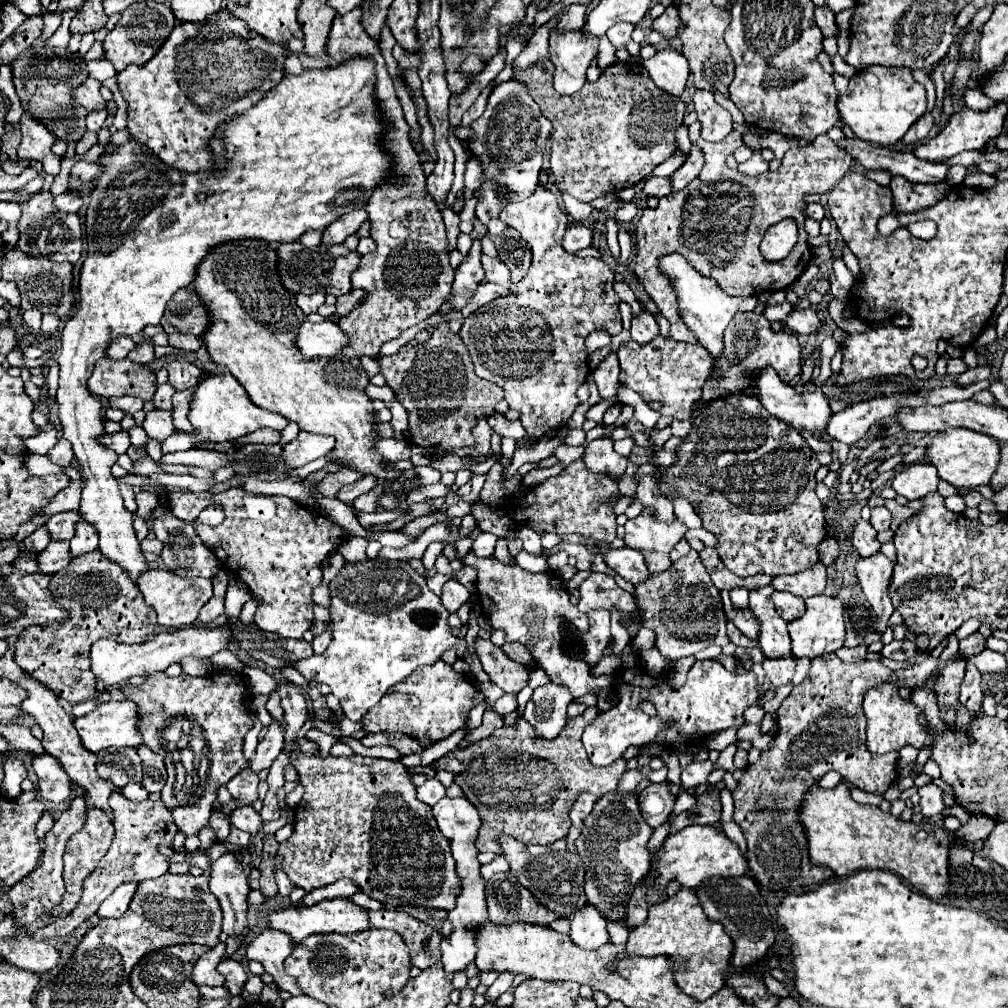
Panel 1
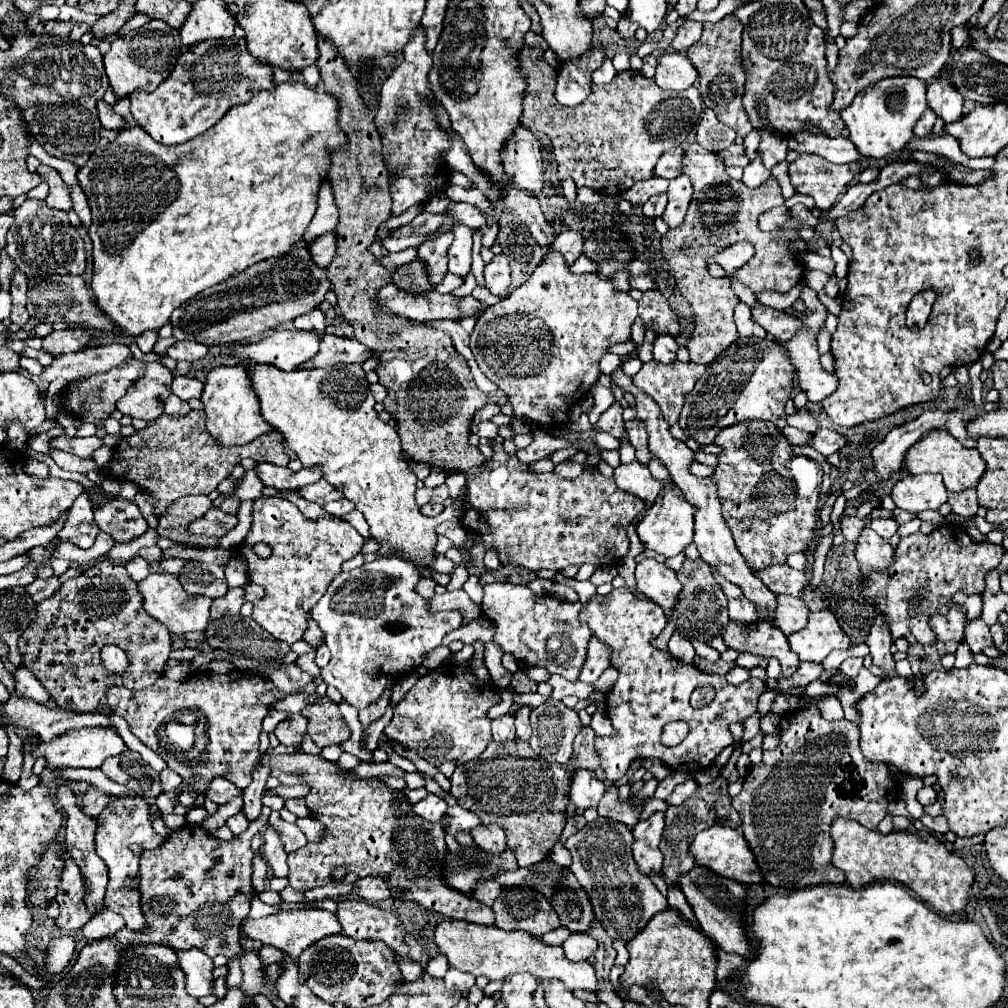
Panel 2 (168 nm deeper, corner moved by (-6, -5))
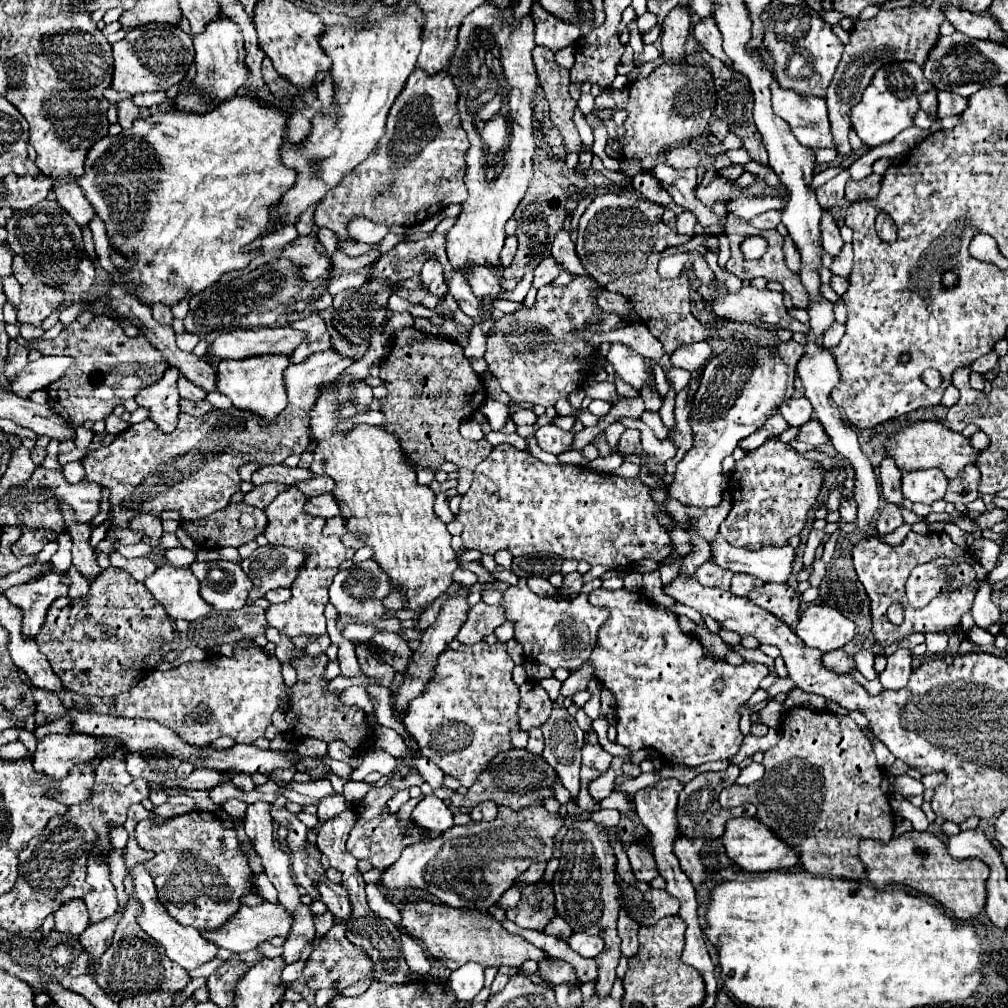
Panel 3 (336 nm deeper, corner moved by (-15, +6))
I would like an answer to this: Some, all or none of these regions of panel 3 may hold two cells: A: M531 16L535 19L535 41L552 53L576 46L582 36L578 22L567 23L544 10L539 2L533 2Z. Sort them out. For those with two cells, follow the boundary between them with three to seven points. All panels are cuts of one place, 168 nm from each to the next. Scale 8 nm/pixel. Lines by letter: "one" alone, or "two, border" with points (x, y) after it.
A: one

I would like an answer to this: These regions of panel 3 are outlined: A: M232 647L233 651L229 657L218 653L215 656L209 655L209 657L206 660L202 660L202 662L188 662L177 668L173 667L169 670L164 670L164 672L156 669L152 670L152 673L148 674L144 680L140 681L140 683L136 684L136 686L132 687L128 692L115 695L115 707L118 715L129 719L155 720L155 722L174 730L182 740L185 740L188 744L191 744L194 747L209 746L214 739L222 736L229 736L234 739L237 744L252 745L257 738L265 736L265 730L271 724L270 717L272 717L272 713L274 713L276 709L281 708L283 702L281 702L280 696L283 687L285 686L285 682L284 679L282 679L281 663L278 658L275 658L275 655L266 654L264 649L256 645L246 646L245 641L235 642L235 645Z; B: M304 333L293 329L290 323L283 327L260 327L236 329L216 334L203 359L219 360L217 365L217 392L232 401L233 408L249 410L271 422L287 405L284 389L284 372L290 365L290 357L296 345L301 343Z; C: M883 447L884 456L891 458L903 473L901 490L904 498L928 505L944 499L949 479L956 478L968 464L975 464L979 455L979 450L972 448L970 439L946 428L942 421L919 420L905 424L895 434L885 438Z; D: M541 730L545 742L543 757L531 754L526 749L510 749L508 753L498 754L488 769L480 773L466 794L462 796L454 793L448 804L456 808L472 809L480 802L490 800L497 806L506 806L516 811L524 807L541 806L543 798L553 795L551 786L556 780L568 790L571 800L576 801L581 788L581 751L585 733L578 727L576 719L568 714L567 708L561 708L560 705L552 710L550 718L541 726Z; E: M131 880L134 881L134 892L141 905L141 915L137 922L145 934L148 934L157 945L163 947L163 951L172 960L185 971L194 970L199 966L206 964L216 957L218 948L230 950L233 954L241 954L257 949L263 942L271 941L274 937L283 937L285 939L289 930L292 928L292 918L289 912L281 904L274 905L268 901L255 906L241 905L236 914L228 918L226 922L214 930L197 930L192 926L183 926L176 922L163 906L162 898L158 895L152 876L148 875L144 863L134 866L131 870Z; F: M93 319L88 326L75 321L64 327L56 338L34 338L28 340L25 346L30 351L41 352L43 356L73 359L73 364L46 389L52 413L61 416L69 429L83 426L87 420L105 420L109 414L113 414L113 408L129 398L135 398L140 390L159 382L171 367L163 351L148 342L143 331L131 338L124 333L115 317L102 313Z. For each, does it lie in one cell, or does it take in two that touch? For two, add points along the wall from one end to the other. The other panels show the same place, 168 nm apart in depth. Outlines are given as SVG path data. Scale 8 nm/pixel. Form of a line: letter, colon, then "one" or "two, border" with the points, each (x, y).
A: one
B: two, border (289, 357), (283, 353), (264, 353), (240, 359), (222, 359), (220, 361)
C: two, border (903, 473), (905, 471), (934, 467), (939, 469), (948, 479)
D: two, border (543, 757), (543, 761), (552, 770), (557, 779)
E: two, border (199, 930), (203, 937), (218, 947)
F: one

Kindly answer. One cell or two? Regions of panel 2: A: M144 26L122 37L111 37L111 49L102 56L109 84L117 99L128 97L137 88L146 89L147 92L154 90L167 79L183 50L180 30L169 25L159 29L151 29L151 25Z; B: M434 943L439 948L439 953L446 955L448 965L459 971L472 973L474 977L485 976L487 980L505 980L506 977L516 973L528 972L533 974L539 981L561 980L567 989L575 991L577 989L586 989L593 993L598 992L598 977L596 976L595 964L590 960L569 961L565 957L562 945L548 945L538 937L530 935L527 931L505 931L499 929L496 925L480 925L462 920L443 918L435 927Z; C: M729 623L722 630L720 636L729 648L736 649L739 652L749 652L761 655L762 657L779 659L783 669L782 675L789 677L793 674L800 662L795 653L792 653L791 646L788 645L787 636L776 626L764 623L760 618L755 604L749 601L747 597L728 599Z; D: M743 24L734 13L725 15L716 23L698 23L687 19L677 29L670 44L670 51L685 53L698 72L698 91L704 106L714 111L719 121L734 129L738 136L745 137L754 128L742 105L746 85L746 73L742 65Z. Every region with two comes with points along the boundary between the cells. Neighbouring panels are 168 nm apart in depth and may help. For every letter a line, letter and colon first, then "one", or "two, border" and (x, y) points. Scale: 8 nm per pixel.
A: one
B: one
C: two, border (759, 617), (754, 623), (748, 625), (730, 620)
D: two, border (703, 24), (700, 37), (684, 52)

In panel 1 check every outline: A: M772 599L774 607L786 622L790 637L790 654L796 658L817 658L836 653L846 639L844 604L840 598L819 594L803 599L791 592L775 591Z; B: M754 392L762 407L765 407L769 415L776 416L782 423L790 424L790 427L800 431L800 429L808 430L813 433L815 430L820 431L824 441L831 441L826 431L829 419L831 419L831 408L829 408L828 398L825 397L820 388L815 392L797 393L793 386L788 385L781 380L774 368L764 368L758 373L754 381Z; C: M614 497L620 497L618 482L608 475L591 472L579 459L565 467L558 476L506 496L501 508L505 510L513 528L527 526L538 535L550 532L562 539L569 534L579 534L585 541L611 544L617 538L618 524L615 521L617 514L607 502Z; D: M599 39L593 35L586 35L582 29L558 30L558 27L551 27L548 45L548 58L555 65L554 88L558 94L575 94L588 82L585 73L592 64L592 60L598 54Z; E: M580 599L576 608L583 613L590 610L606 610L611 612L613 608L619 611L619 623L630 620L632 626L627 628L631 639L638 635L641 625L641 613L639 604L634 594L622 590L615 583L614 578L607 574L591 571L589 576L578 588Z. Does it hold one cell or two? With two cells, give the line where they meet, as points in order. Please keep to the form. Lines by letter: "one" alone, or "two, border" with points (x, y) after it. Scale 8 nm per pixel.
A: two, border (804, 599), (804, 612), (788, 623)
B: one
C: one
D: one
E: one

